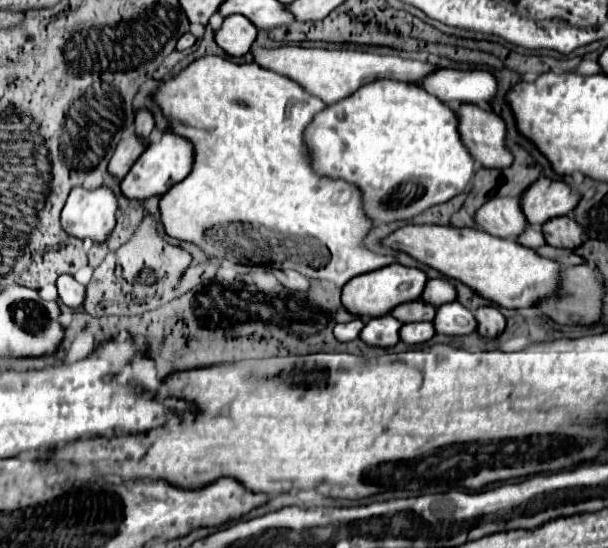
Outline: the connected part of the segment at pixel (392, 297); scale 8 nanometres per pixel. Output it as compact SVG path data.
M394 263L350 279L342 291L342 305L346 307L346 311L350 311L356 317L380 317L380 315L388 315L400 303L420 299L424 285L426 285L424 271Z

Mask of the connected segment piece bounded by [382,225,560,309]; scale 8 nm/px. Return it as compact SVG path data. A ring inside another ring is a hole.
M406 225L388 235L382 245L402 251L450 279L462 281L476 295L506 309L532 307L534 299L550 295L550 291L554 291L554 275L560 271L558 263L536 255L534 249L522 247L510 239L492 237L476 227L456 229L448 225Z

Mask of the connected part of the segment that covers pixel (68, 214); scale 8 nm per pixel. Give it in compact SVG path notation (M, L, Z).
M76 187L62 209L60 223L70 237L102 243L116 225L116 209L118 201L110 189L98 187L88 191Z

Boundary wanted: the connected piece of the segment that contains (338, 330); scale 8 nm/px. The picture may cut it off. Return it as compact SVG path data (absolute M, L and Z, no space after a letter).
M354 319L354 321L350 321L350 323L338 323L338 325L334 327L334 337L336 337L340 343L354 341L354 339L360 335L362 327L364 327L364 323L362 323L360 319Z

